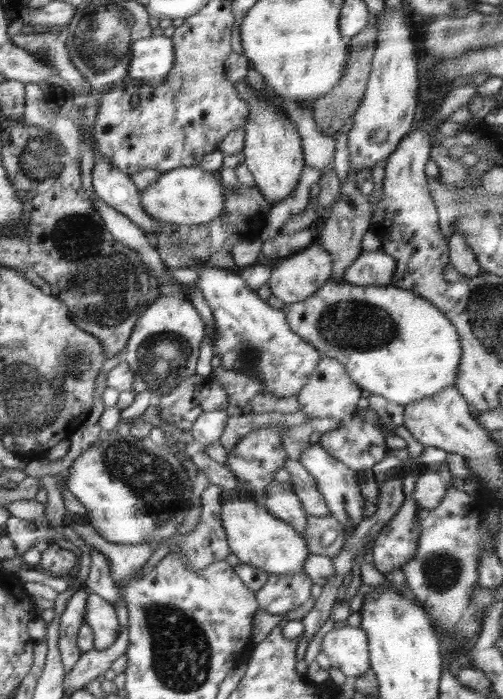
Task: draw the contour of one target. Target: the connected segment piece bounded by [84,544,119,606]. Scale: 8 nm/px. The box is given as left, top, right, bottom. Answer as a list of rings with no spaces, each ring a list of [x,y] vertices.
[[[89,544],[90,548],[90,569],[88,570],[88,579],[84,586],[92,593],[104,598],[112,603],[112,606],[118,601],[119,590],[114,580],[110,576],[110,561],[108,557],[100,552],[96,547]]]

